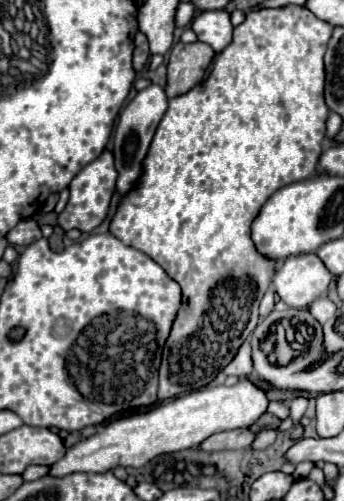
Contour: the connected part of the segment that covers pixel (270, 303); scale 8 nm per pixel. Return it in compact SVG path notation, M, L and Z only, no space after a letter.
M271 288L265 296L263 296L263 300L261 300L261 304L259 304L259 314L261 314L261 318L265 318L271 310L273 310L273 306L275 306L275 290Z

